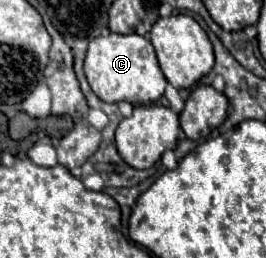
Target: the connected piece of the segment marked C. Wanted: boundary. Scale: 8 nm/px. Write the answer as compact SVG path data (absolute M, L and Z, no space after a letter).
M109 33L109 35L95 37L89 43L83 71L93 93L105 103L129 101L131 105L149 105L155 103L167 87L167 79L159 69L151 41L137 33L131 35Z

